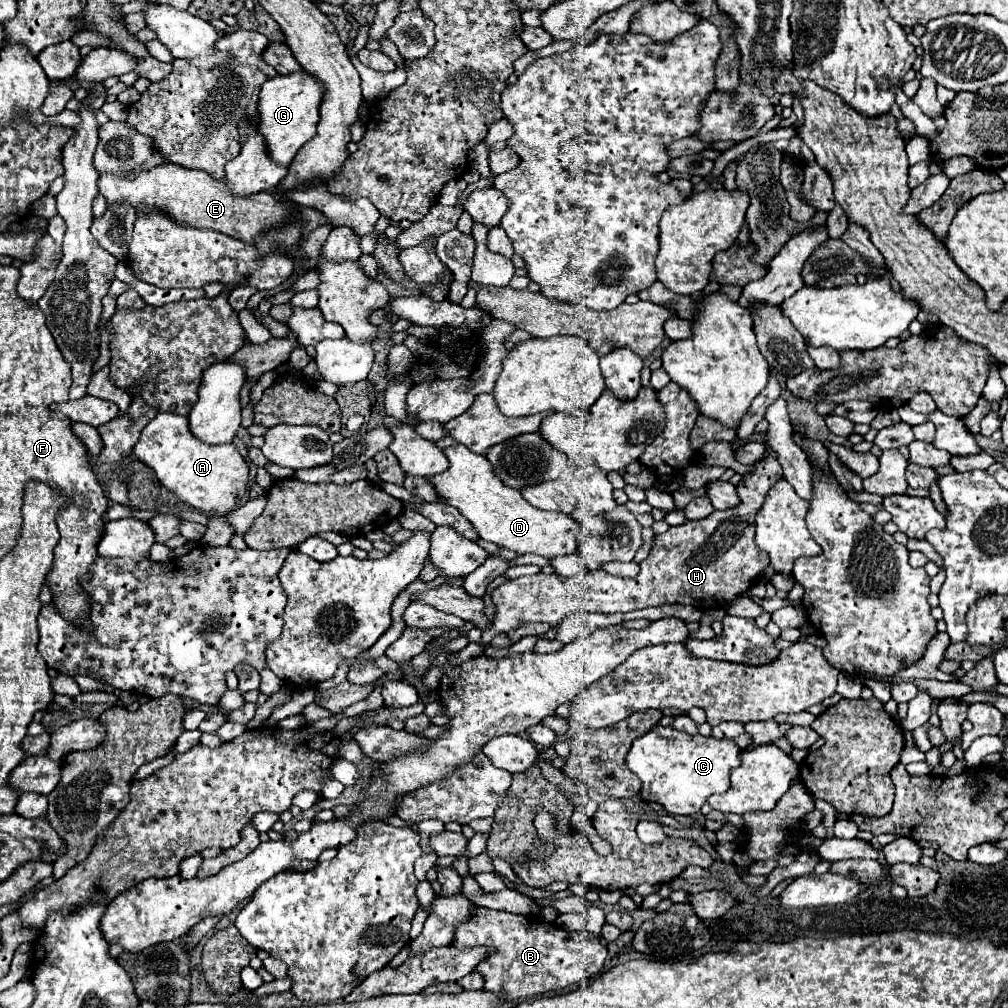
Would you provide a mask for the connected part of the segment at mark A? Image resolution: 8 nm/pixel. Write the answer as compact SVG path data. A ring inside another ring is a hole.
M158 412L142 430L134 454L156 472L162 486L170 488L178 498L202 512L228 514L236 508L240 494L248 490L248 464L238 448L232 442L212 446L194 438L188 418L174 412Z

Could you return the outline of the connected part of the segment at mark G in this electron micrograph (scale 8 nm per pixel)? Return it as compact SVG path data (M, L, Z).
M306 70L284 74L284 76L274 76L264 82L260 90L260 100L258 100L258 114L260 114L260 132L266 138L268 154L274 158L274 162L288 166L296 152L316 136L316 126L318 126L318 112L320 112L320 102L324 96L324 84L308 74Z

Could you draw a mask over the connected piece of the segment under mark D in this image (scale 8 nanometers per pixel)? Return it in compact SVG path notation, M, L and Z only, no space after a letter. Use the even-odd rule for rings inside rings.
M456 444L442 450L448 458L448 470L428 476L426 480L434 486L434 492L450 506L454 506L480 534L480 538L494 542L498 546L510 548L518 554L540 554L548 560L564 554L572 554L578 548L576 534L580 526L572 516L562 512L544 512L534 508L528 500L520 496L518 490L512 490L502 484L498 476L494 476L490 462L470 452L466 446Z

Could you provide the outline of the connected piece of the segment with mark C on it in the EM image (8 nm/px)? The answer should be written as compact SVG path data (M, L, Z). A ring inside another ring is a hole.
M654 726L638 738L628 756L628 768L642 780L640 796L648 802L658 802L668 814L692 816L698 814L708 796L722 794L730 788L730 770L740 766L740 748L734 740L718 740L714 736L690 736L672 726Z

